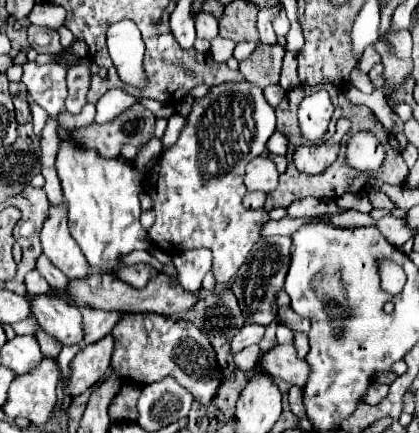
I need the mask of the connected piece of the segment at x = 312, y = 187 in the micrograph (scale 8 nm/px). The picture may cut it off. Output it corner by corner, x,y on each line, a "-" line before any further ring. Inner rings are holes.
287,153
287,171
279,177
279,187
267,195
267,201
265,201
265,211
271,211
275,207
289,207
293,201
299,201
299,199
305,199
305,197
341,197
343,193
357,193
357,191
363,191
365,187
365,173
357,173
355,169
347,167
347,163
343,161
345,159
345,153
339,155
339,159
323,173
323,175
317,175
317,177
309,177
309,175
303,175
297,171
297,167
291,163
291,153

